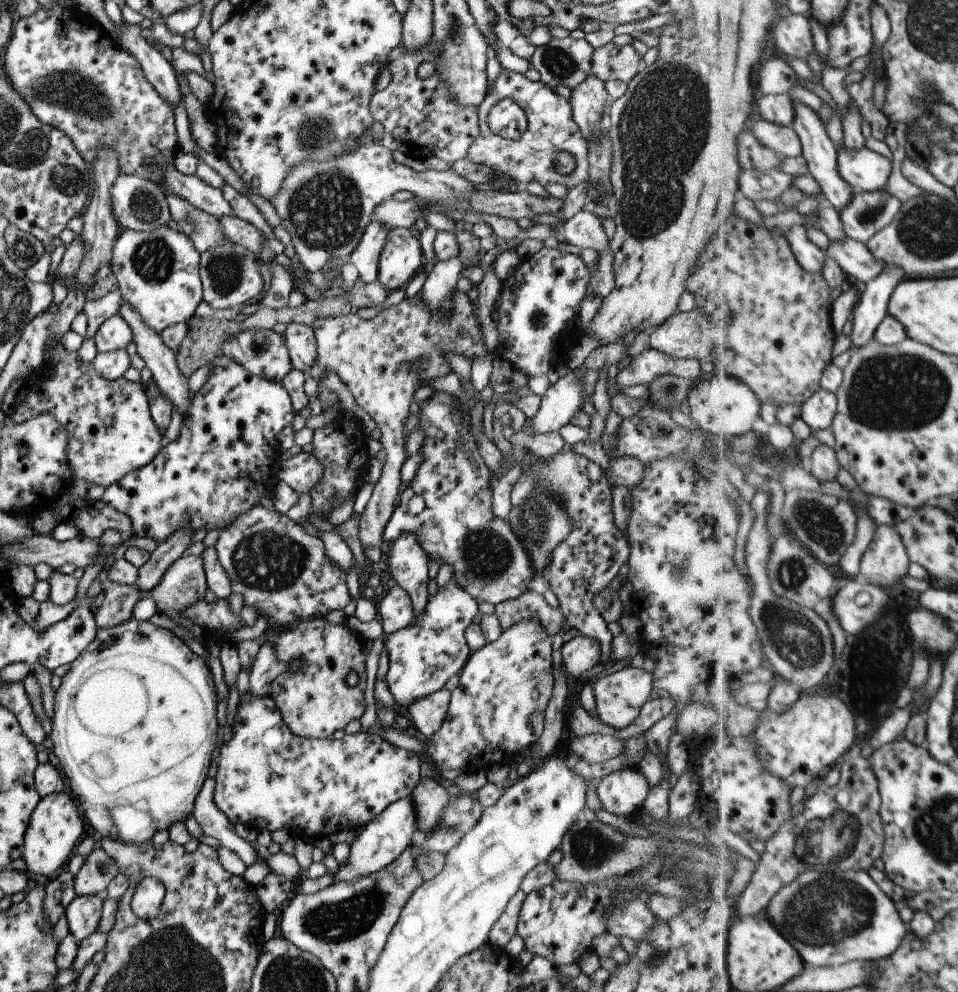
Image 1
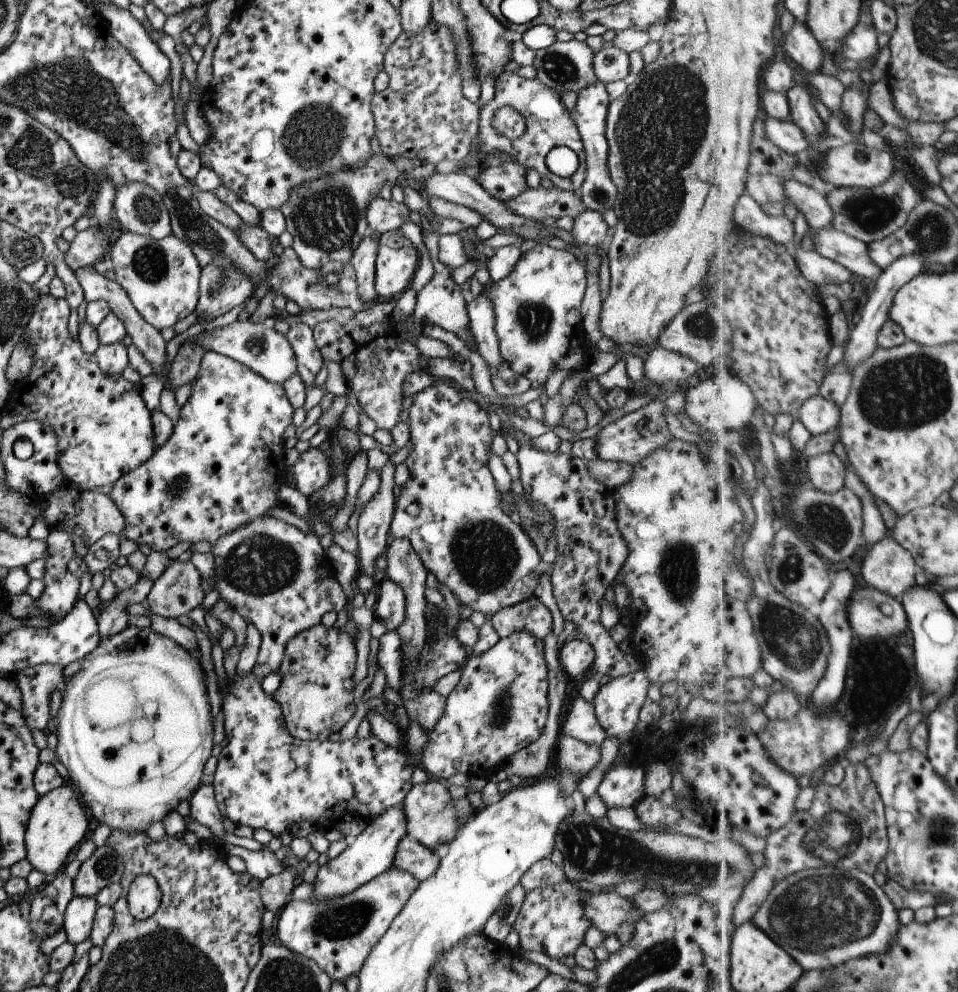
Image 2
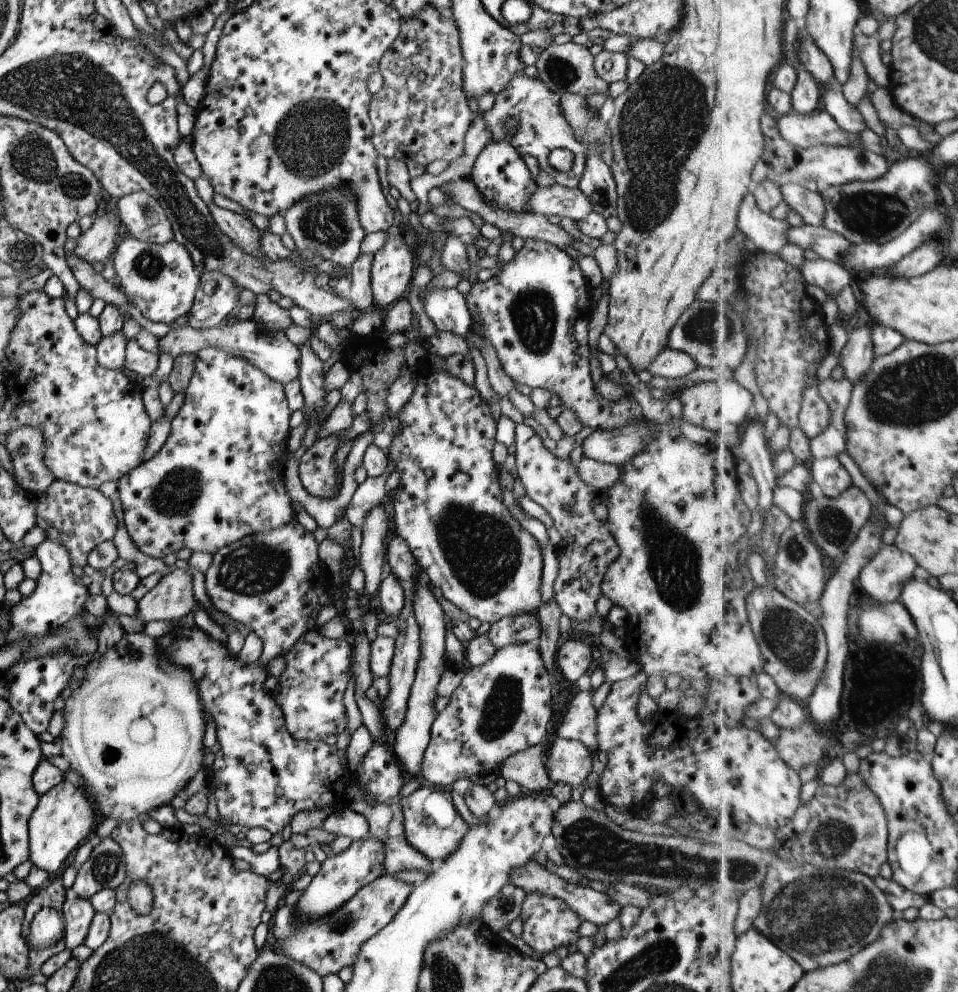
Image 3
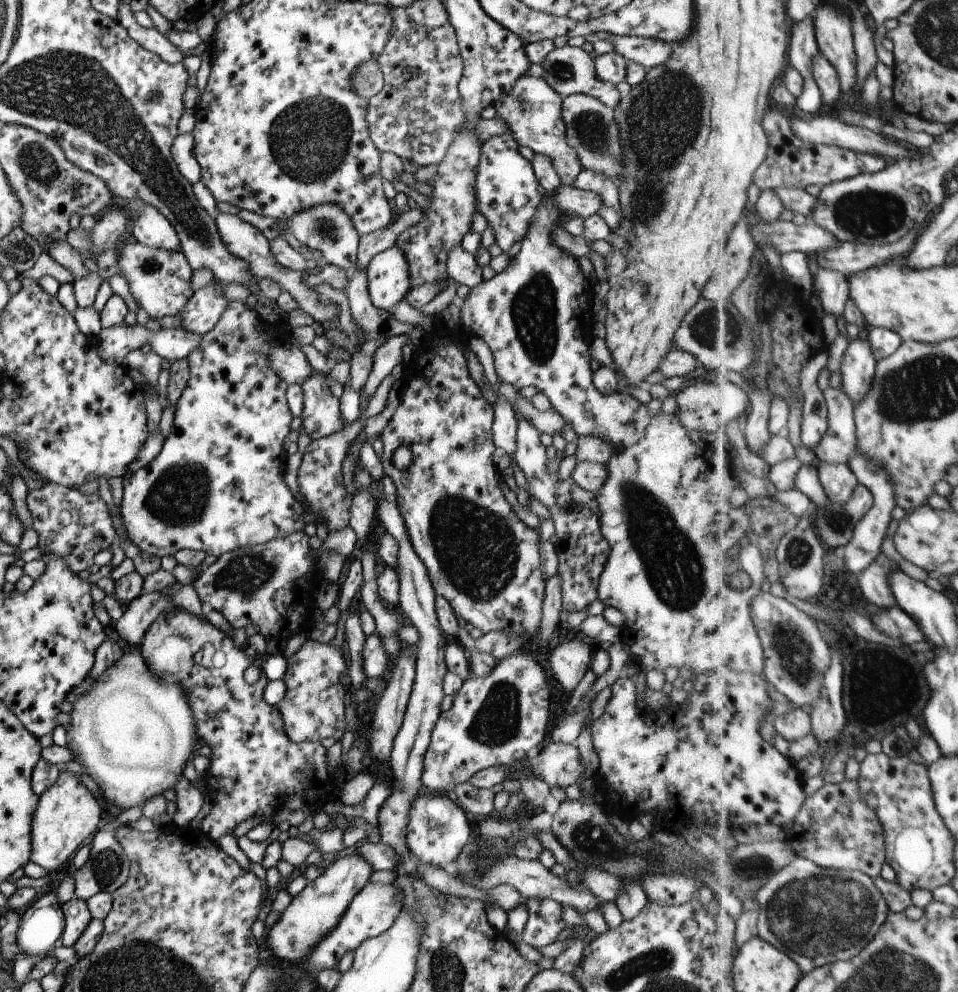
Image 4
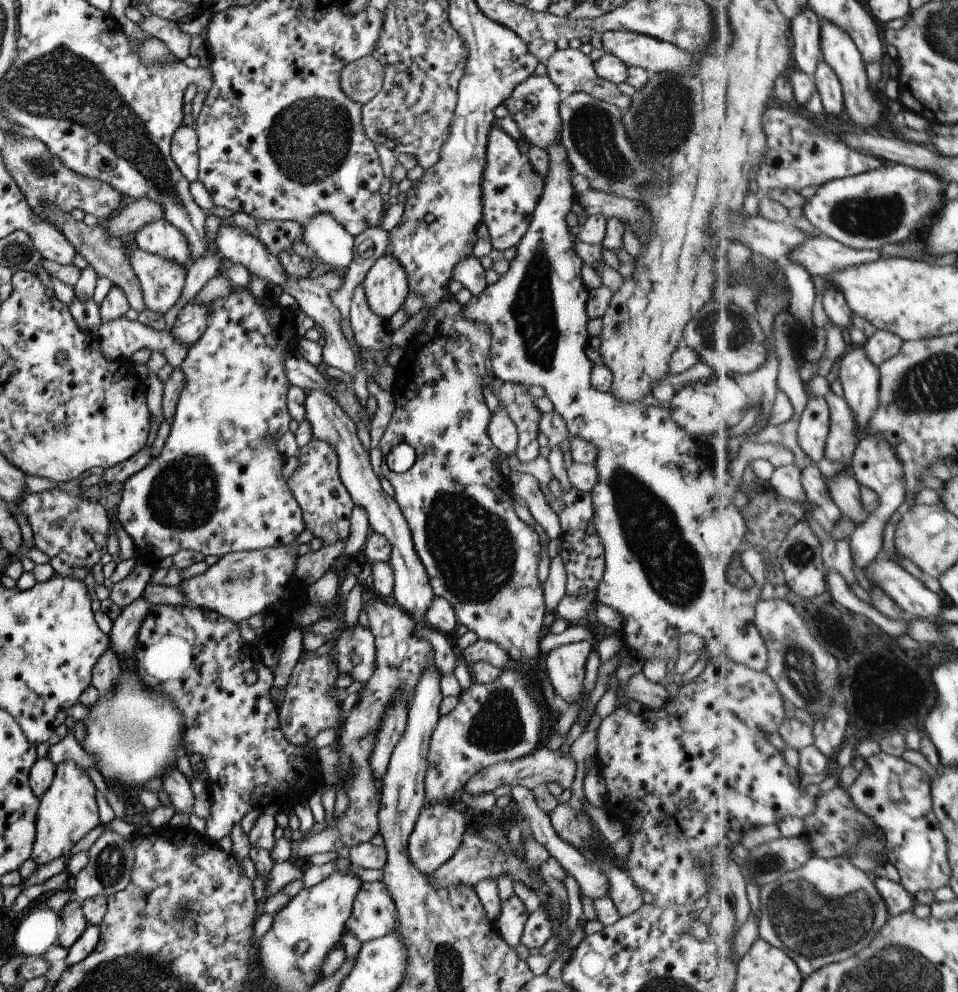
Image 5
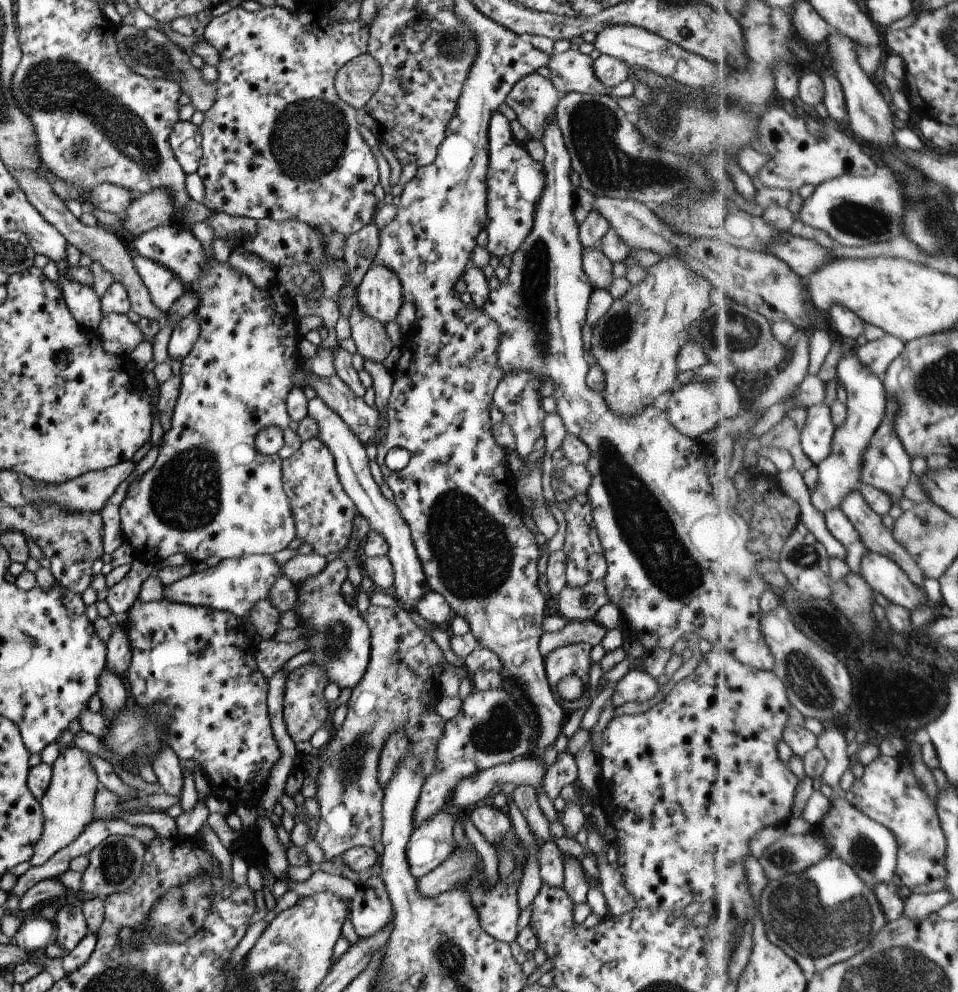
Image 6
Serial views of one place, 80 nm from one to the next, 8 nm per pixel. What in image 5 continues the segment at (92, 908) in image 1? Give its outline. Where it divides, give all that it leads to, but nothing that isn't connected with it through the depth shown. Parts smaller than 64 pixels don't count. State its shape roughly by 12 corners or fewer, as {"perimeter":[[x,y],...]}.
{"perimeter":[[72,898],[58,911],[57,944],[68,949],[88,925]]}

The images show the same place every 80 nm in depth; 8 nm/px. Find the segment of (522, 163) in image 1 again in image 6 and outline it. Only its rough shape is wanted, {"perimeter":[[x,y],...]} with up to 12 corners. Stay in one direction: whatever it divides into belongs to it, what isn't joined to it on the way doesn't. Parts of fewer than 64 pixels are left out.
{"perimeter":[[536,71],[504,103],[536,140],[553,119],[559,94]]}

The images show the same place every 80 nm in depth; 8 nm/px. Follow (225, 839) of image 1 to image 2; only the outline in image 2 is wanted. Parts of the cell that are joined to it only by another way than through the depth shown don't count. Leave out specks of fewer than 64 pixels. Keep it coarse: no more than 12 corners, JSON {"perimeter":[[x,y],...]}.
{"perimeter":[[208,782],[193,793],[189,815],[221,839],[225,830]]}

